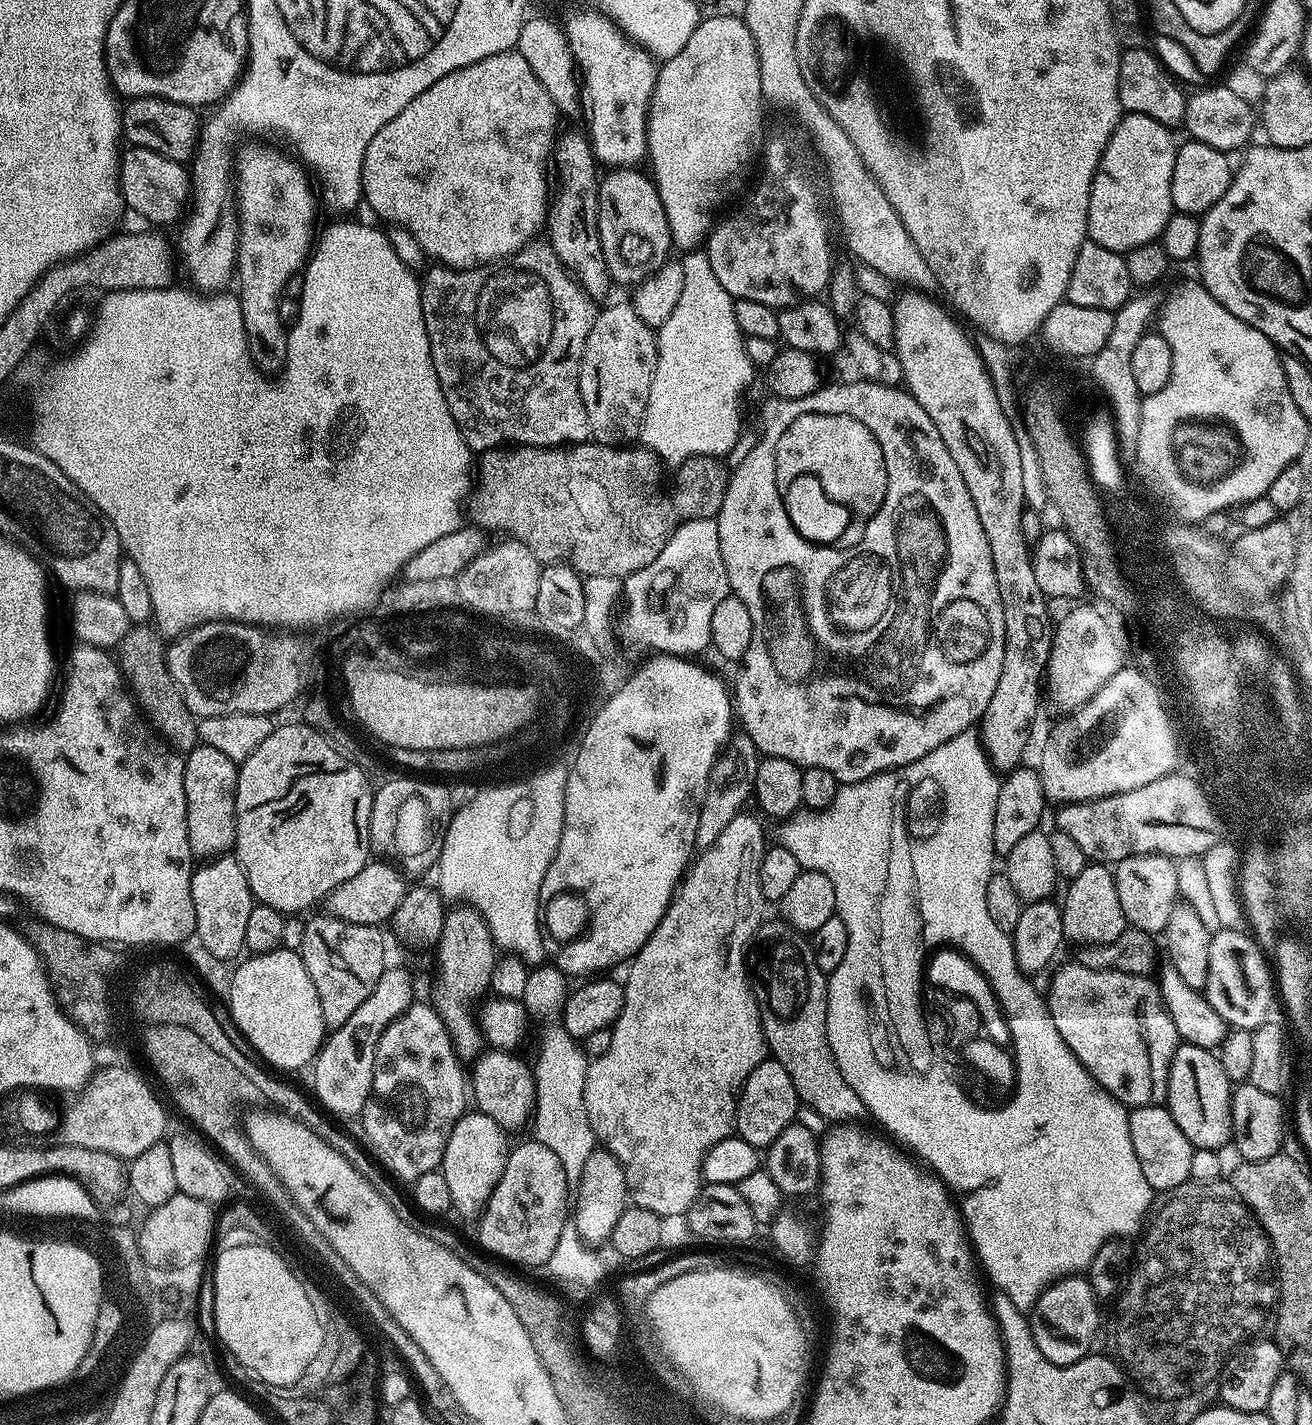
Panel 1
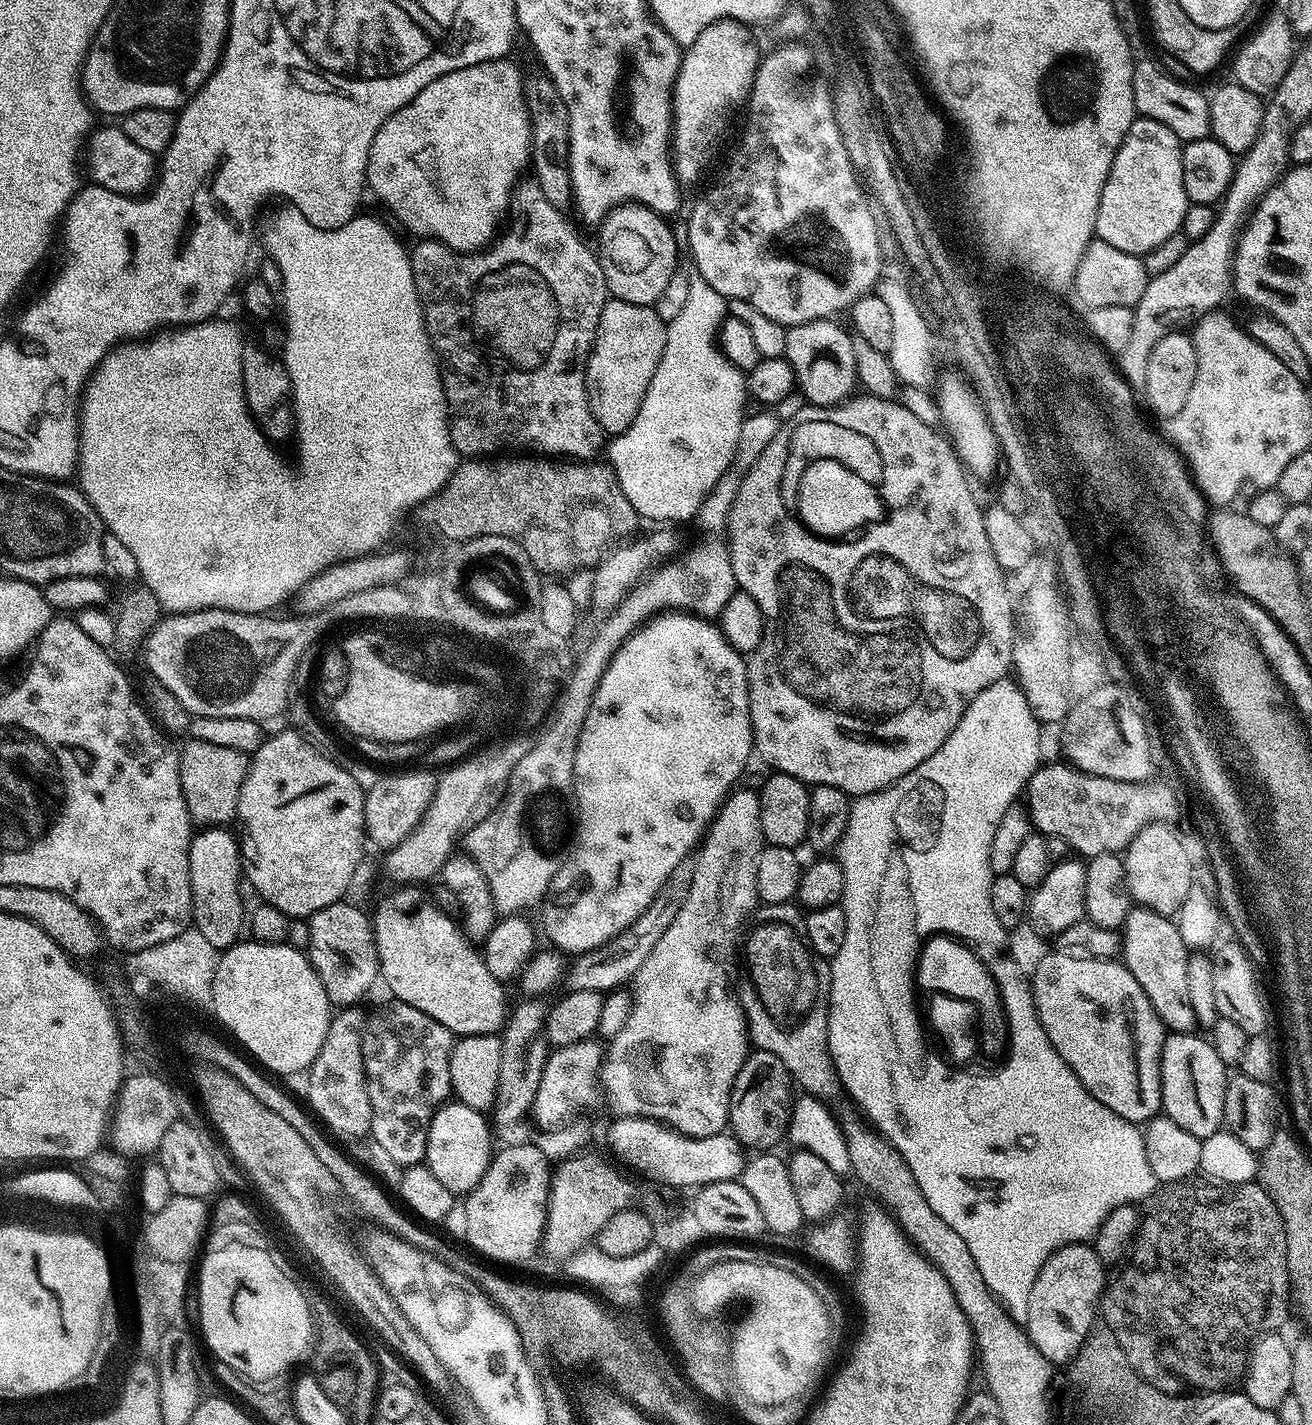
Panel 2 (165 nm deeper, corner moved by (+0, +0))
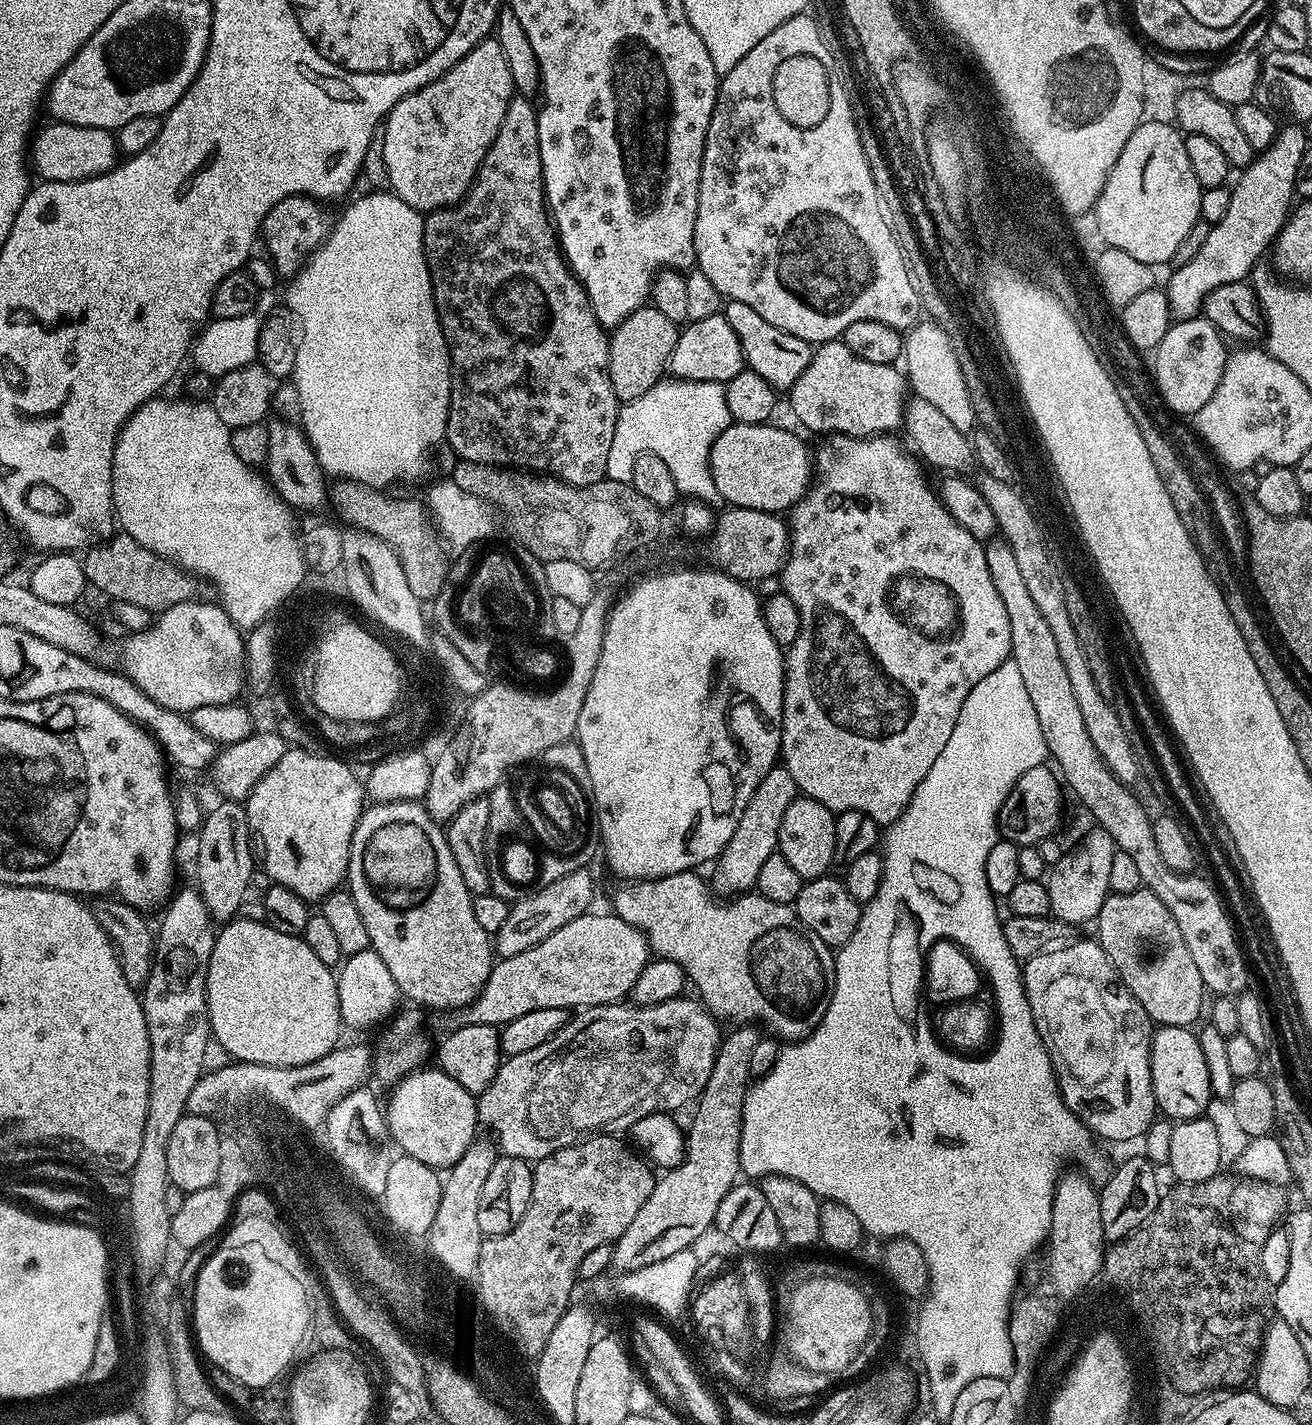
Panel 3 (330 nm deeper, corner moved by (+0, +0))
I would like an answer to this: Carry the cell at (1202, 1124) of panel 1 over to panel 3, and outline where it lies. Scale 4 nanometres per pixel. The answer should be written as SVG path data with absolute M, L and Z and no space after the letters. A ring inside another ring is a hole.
M1178 1026L1157 1027L1152 1034L1152 1089L1156 1095L1156 1106L1161 1113L1164 1112L1169 1121L1194 1120L1205 1115L1208 1103L1214 1100L1210 1086L1210 1074L1206 1070L1206 1058L1202 1058L1200 1037L1191 1027Z

